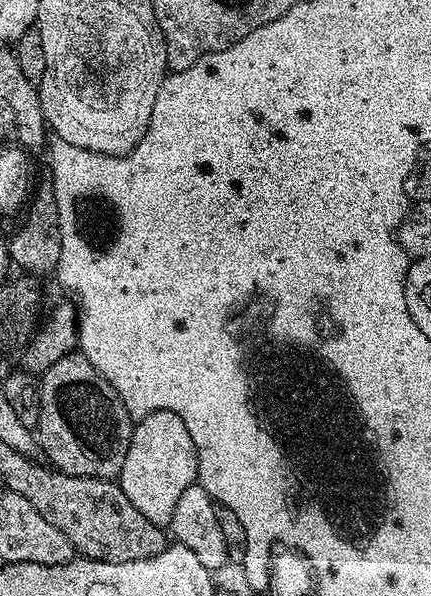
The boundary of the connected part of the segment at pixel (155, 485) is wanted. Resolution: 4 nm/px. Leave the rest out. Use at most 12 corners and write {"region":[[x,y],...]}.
{"region":[[179,415],[134,422],[117,484],[149,523],[170,526],[198,476]]}

